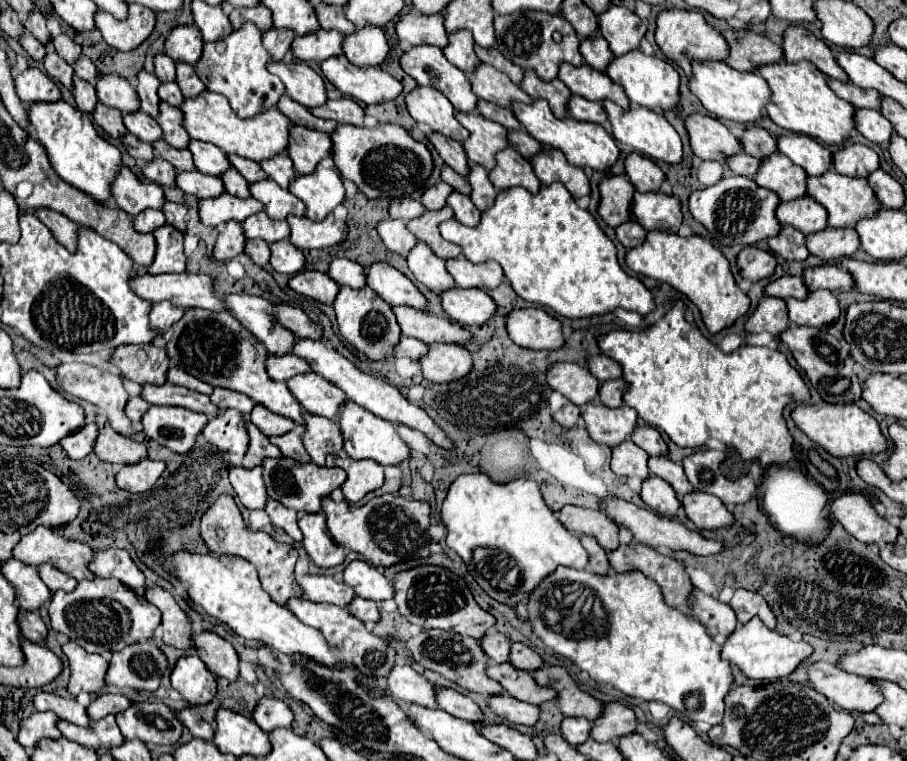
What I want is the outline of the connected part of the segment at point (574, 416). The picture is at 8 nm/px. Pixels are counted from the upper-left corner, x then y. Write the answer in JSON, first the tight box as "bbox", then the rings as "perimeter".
{"bbox":[553,402,581,428],"perimeter":[[[567,402],[559,412],[553,414],[553,420],[557,424],[561,424],[563,428],[571,428],[579,418],[581,418],[581,410],[575,404],[571,404],[571,402]]]}

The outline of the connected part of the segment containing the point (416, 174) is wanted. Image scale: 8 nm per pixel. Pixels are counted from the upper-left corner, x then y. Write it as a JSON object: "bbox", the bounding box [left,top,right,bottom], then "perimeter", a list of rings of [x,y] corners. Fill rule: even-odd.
{"bbox":[331,124,433,198],"perimeter":[[[337,124],[337,128],[331,132],[331,140],[331,158],[339,174],[353,180],[367,198],[395,198],[423,190],[433,170],[433,160],[427,146],[413,140],[409,132],[397,124],[379,124],[375,128]]]}

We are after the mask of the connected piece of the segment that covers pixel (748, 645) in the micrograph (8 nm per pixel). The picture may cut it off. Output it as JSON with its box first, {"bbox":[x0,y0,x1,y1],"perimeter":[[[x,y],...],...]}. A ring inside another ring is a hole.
{"bbox":[721,618,813,680],"perimeter":[[[753,618],[745,626],[739,626],[727,638],[727,642],[723,644],[723,652],[721,652],[721,656],[727,662],[739,666],[745,676],[755,678],[755,680],[781,680],[781,678],[787,678],[811,654],[813,654],[813,646],[811,644],[807,644],[803,640],[795,642],[795,640],[775,632],[775,630],[769,630],[759,618]]]}

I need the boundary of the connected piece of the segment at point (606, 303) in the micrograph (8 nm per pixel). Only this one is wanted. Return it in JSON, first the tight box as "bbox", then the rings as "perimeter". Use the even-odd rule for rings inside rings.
{"bbox":[439,182,655,318],"perimeter":[[[561,182],[541,186],[537,194],[521,186],[501,190],[493,206],[481,212],[477,226],[467,228],[451,218],[441,222],[439,230],[445,240],[461,246],[471,262],[499,262],[505,278],[523,300],[547,306],[561,316],[585,318],[615,308],[645,316],[655,308],[651,292],[641,280],[621,270],[615,244],[603,234],[597,220],[577,206]]]}

